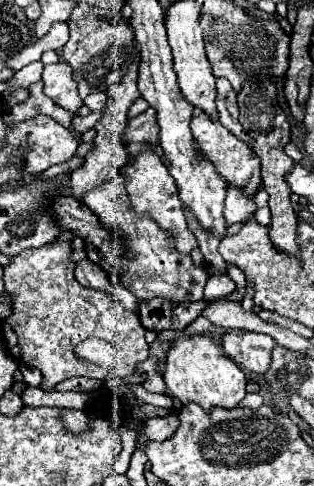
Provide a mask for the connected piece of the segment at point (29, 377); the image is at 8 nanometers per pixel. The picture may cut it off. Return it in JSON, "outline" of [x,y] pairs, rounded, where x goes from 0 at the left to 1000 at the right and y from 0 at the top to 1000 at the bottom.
{"outline":[[[64,751],[64,763],[76,772],[76,784],[96,792],[96,796],[134,796],[134,767],[115,759],[115,755],[96,755],[96,751]]]}

